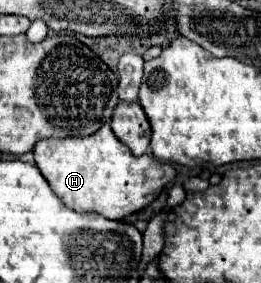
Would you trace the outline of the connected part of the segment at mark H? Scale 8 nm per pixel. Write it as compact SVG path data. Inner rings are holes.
M109 124L87 138L47 138L33 148L35 164L53 188L53 192L81 214L101 214L111 220L123 220L125 216L149 206L163 188L163 164L145 154L135 158L127 146L123 146L113 134Z

